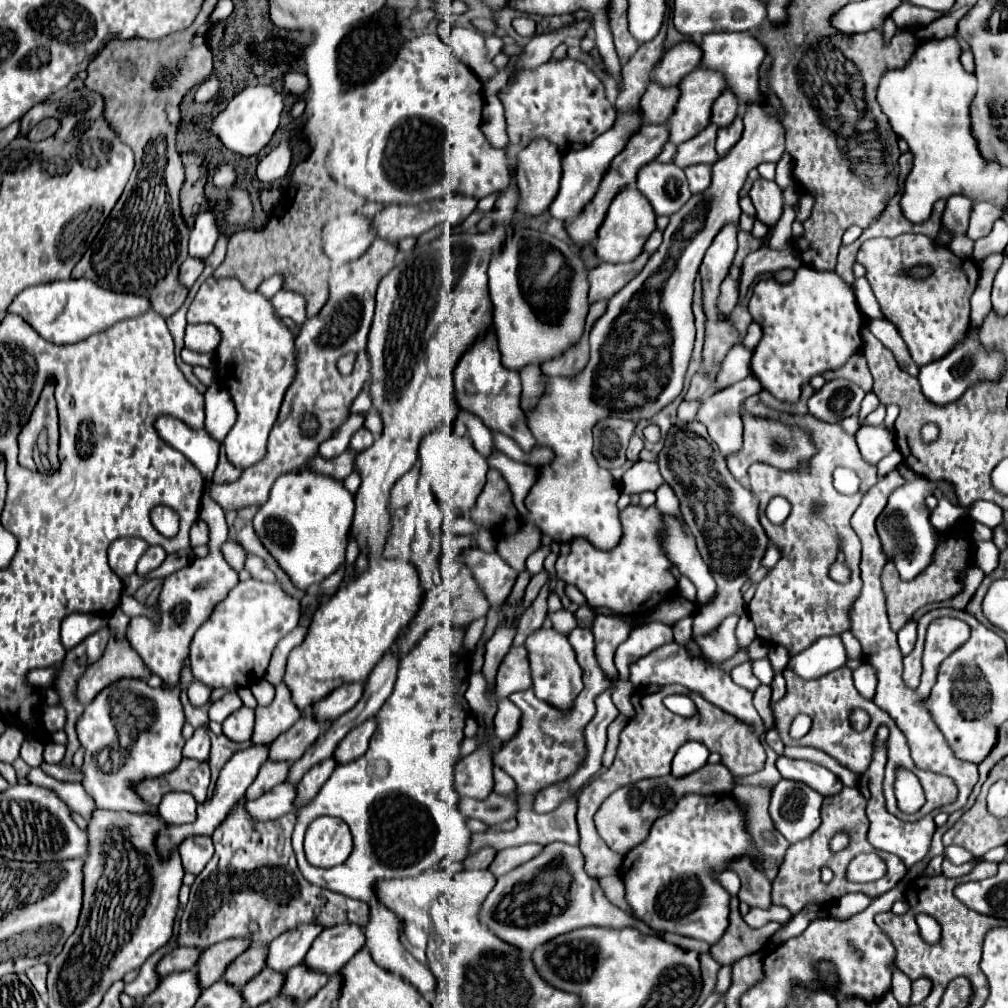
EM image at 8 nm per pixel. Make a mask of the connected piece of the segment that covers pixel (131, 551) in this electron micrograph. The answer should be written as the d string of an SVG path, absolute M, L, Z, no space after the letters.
M119 538L109 546L109 566L119 576L125 578L135 572L137 560L145 554L149 544L141 538Z

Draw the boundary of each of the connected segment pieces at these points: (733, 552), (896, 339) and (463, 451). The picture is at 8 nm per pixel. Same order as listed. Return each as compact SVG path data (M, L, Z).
M693 420L689 424L675 424L667 432L665 446L659 452L659 470L679 498L683 520L695 536L697 550L709 564L709 572L715 578L715 598L693 617L693 636L709 634L727 616L743 616L747 612L741 588L761 566L763 554L769 546L769 538L757 514L759 504L753 498L751 490L743 488L731 476L725 458L721 456L717 444L709 440L709 434L699 420Z
M885 318L883 320L869 320L869 330L883 342L883 346L887 346L893 352L893 356L902 368L907 372L919 374L919 366L911 360L897 328L889 320L885 320Z
M445 430L431 432L425 436L419 448L419 464L421 472L429 474L433 494L443 510L443 516L463 516L473 510L477 496L481 494L481 488L485 486L485 476L487 476L487 460L473 448L471 440L467 436L455 438L453 434L447 434Z

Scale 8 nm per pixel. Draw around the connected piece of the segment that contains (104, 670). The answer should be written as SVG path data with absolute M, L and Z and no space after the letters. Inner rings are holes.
M111 632L111 638L109 638L109 644L107 644L107 650L105 650L105 656L97 662L97 664L91 664L85 672L85 678L81 678L81 684L77 686L77 698L81 700L81 704L91 704L93 698L107 686L123 680L123 678L135 678L135 680L147 680L151 676L149 668L145 666L145 662L141 660L141 656L133 650L133 646L121 638L117 640L115 638L115 632Z

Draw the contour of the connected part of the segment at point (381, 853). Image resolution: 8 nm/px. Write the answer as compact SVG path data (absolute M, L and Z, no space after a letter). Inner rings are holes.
M439 624L435 630L427 630L425 636L411 648L409 654L401 658L401 670L393 688L393 694L385 702L385 706L377 712L381 716L381 724L377 724L377 736L373 736L369 744L369 752L365 756L339 764L331 778L323 784L319 794L301 808L295 832L293 832L293 850L297 854L297 864L301 874L315 886L329 888L333 892L341 892L345 896L363 900L369 906L369 926L365 928L365 936L369 936L369 954L371 958L385 970L397 974L411 986L415 986L427 1000L433 998L435 978L431 970L417 962L401 944L399 934L403 930L403 920L387 910L375 894L375 884L379 880L391 878L413 878L437 866L447 854L451 854L457 862L463 862L469 854L471 832L467 828L467 816L459 810L459 794L453 784L453 768L461 760L461 742L463 742L463 726L469 716L469 704L461 696L467 688L469 674L469 652L463 646L465 628L453 628L451 624ZM317 816L335 816L341 818L353 836L353 852L348 859L335 868L315 868L307 862L303 854L303 834L307 826Z

